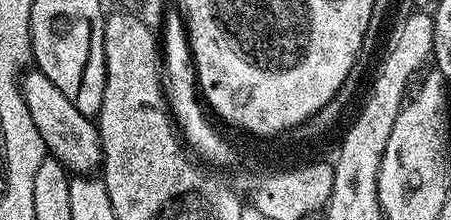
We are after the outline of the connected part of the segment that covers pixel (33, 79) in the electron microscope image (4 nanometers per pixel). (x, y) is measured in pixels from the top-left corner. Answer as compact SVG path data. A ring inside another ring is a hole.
M32 67L21 76L19 82L20 94L24 97L26 111L30 111L30 119L34 119L34 127L38 127L38 135L42 135L45 150L56 157L68 168L72 175L92 175L101 168L100 130L93 118L82 115L46 75Z

